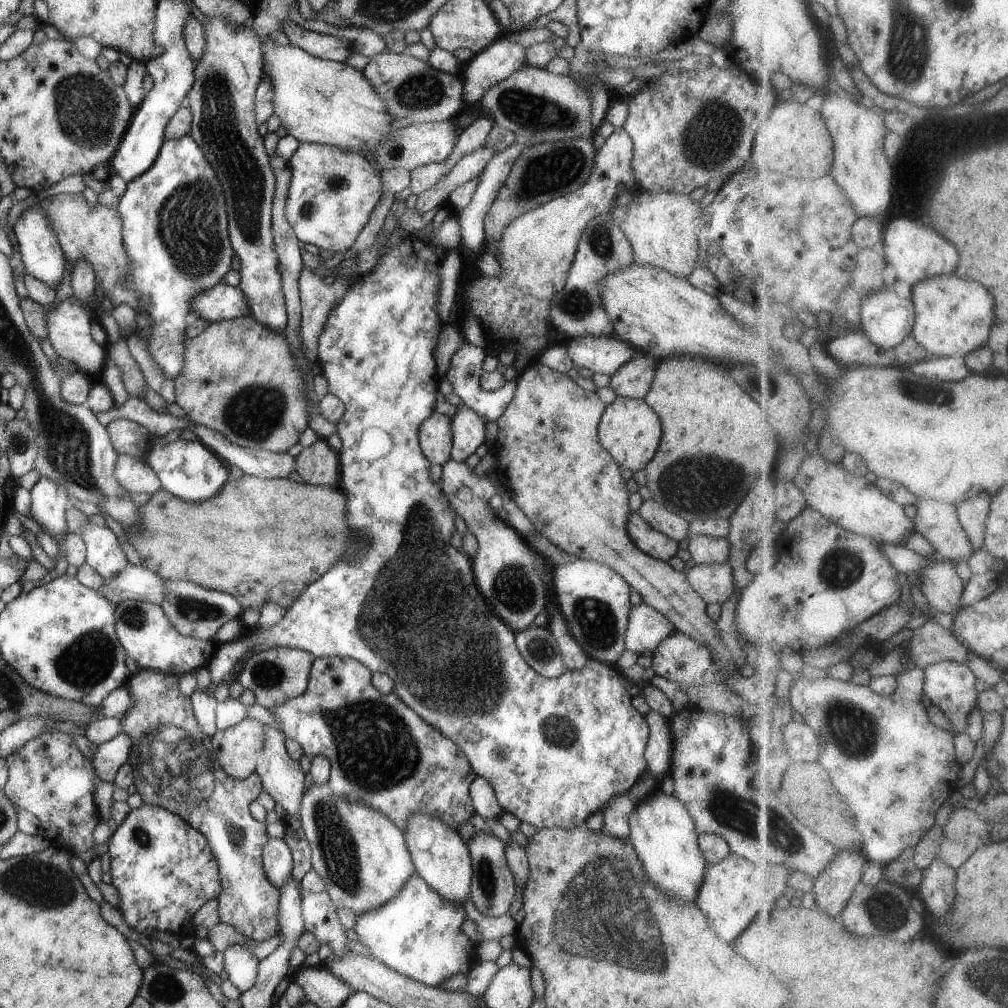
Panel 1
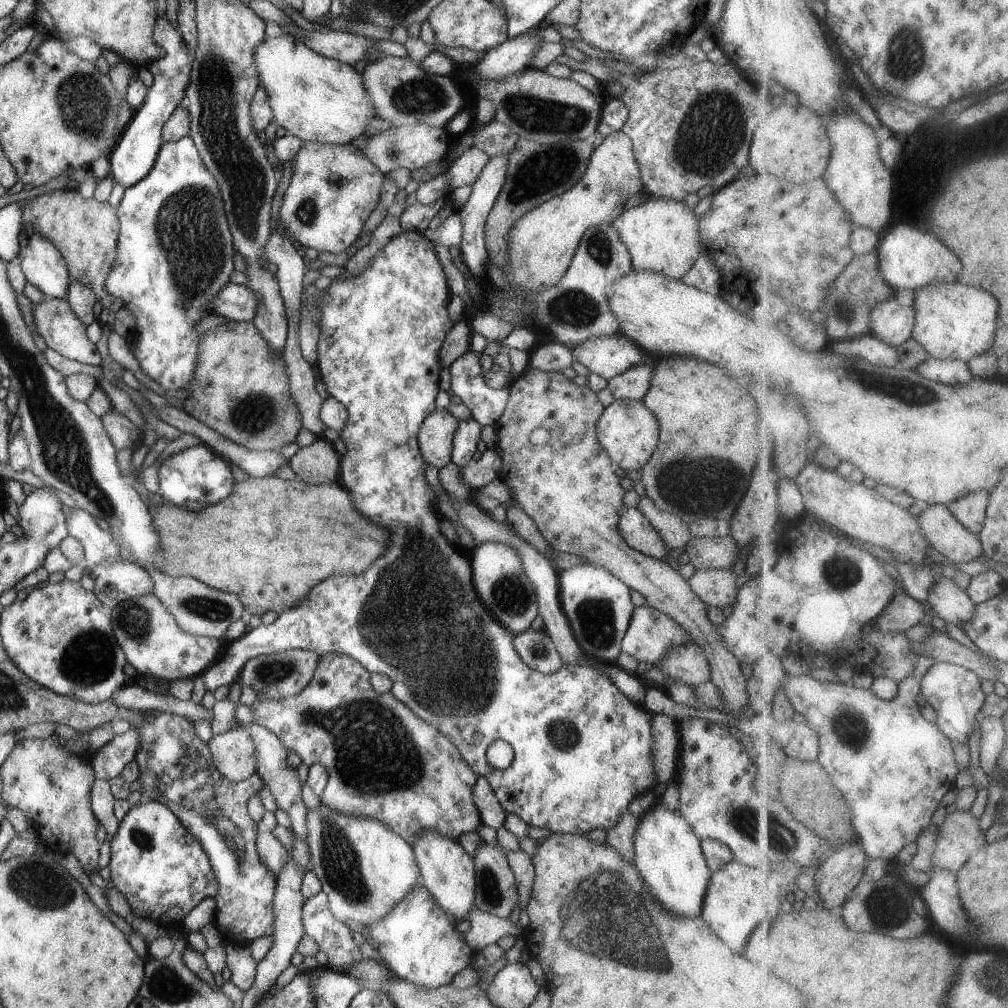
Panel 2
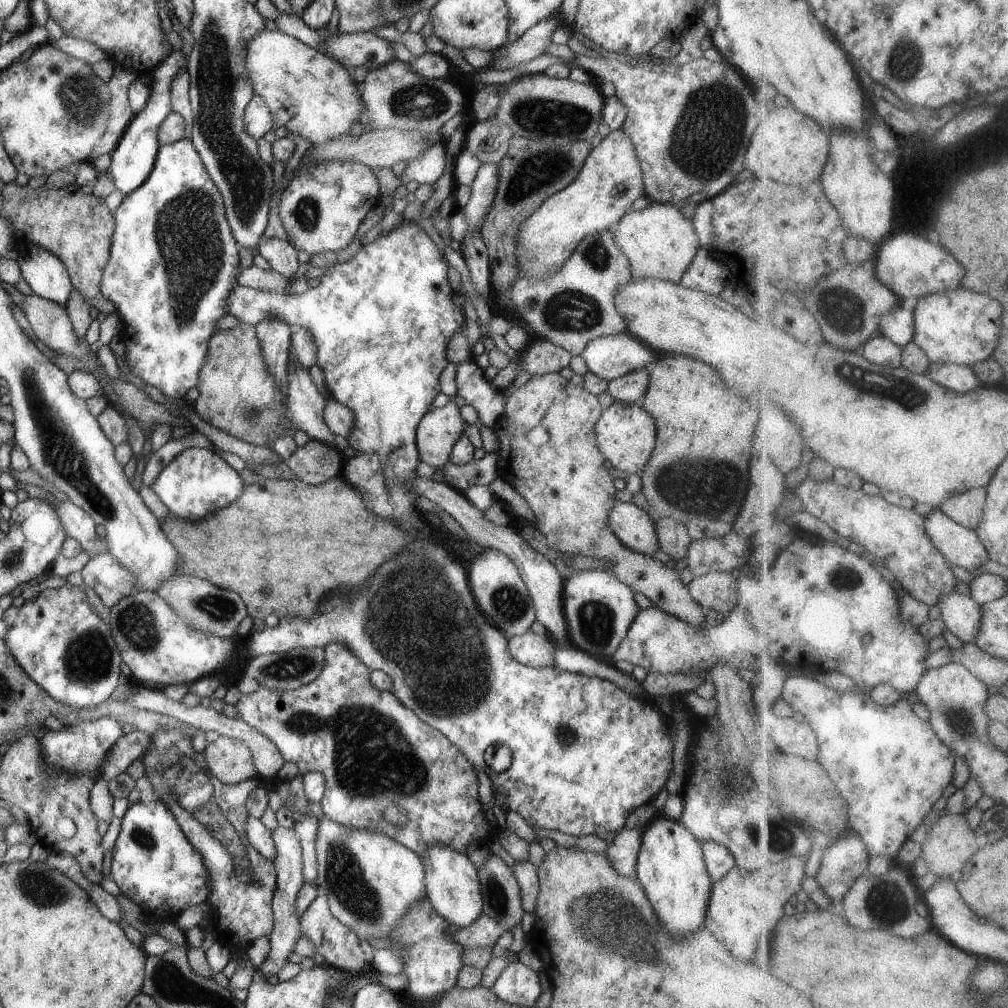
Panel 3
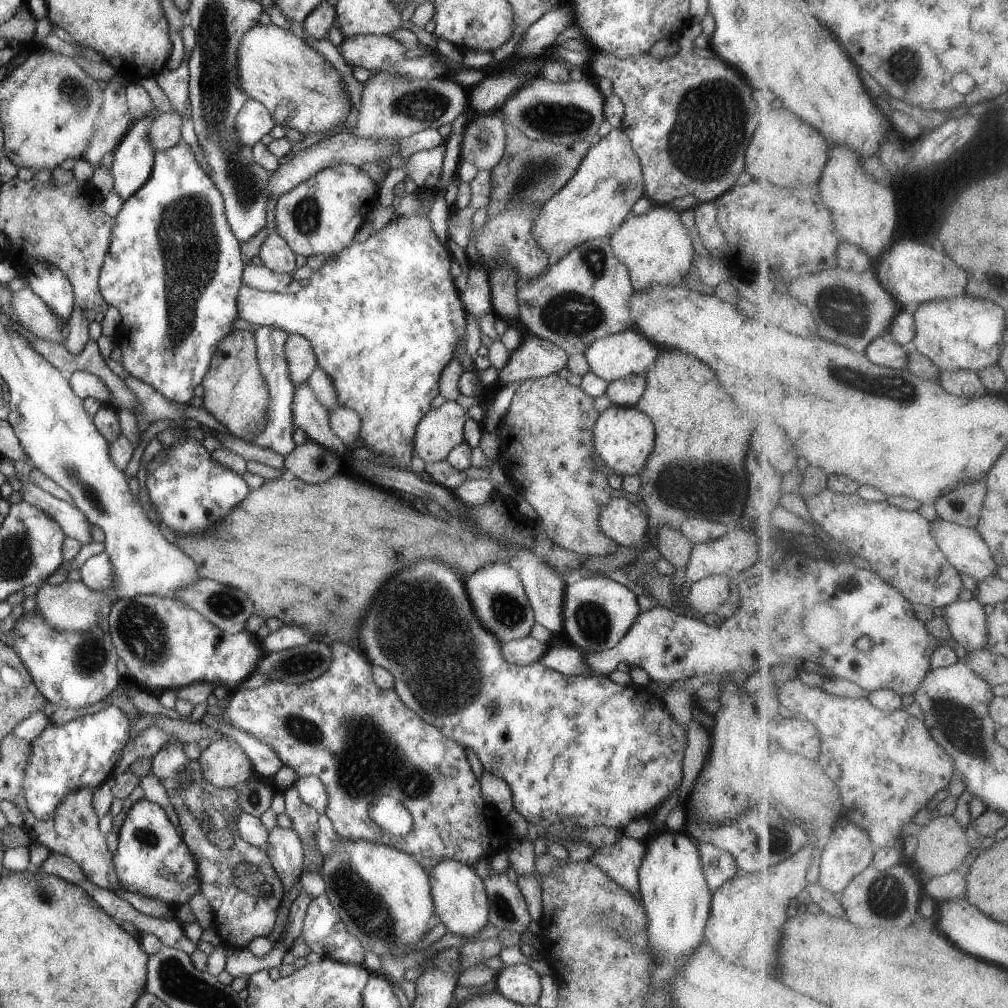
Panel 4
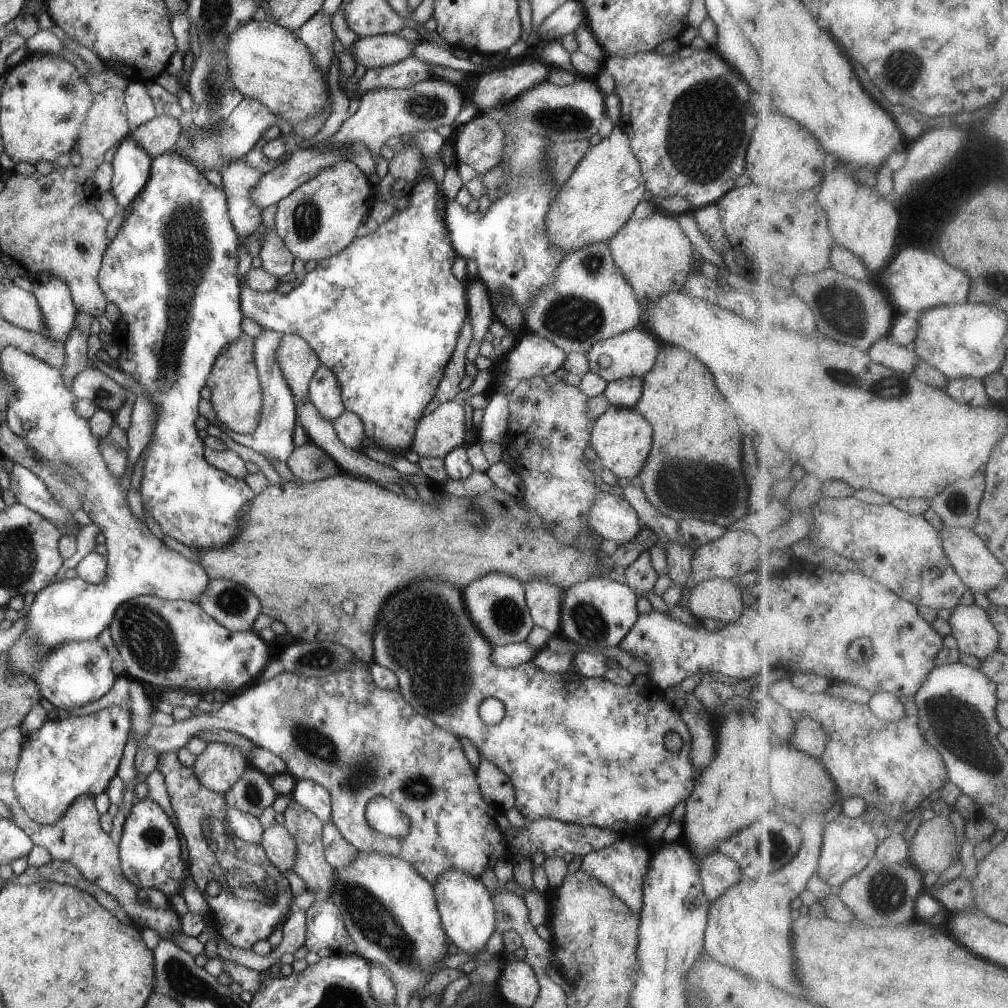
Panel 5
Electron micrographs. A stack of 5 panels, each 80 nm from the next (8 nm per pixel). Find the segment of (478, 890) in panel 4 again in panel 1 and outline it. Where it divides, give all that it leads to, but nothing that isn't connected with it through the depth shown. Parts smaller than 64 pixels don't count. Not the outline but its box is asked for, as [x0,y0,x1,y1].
[403,812,473,906]

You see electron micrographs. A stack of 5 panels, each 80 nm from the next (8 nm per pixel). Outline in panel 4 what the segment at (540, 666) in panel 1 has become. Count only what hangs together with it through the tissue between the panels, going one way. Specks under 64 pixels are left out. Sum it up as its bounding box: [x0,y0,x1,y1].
[502,635,548,666]

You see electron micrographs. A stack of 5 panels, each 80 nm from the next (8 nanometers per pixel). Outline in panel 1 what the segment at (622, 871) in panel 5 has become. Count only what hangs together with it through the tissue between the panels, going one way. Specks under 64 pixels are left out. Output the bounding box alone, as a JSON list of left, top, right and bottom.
[604,794,635,838]

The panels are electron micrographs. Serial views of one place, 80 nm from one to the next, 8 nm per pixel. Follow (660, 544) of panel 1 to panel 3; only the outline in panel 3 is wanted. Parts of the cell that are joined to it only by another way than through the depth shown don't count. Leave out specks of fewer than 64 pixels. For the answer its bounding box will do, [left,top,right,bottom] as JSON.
[608,501,660,557]

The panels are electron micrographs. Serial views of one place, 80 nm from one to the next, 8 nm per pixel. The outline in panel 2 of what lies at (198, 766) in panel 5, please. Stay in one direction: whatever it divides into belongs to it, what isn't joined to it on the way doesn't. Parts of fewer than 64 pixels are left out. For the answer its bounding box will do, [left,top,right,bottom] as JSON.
[207,728,257,783]

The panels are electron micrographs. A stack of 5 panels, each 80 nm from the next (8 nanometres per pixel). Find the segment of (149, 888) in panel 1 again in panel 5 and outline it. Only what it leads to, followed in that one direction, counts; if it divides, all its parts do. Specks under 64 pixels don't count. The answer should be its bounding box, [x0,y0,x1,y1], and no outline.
[119,800,188,903]

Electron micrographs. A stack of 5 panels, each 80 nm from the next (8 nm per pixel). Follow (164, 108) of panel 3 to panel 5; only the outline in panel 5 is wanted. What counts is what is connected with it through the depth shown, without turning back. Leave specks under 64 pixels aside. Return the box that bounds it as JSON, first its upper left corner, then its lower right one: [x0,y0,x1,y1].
[110,138,151,210]

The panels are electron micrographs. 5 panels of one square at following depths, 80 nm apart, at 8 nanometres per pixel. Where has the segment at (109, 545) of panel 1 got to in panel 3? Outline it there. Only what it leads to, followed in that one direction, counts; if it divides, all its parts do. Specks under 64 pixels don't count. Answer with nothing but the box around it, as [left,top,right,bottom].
[49,497,109,558]

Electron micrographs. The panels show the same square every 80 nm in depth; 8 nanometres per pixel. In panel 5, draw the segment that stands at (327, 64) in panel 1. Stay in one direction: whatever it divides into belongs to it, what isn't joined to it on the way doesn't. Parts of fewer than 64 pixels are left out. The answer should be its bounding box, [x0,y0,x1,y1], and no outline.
[226,20,331,125]

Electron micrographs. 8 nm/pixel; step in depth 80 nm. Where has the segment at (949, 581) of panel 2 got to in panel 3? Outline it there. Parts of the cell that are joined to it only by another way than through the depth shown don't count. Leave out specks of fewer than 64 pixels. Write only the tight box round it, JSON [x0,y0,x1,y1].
[938,591,984,643]

